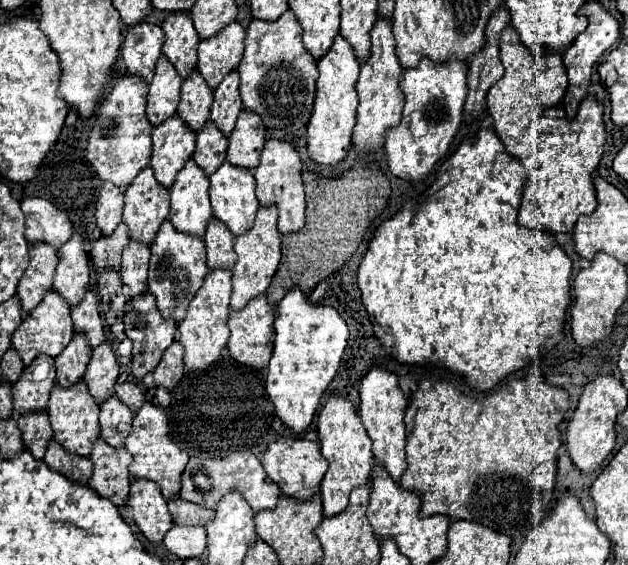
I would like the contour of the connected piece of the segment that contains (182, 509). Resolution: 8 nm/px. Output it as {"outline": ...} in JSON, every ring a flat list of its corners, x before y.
{"outline":[[181,496,169,500,169,512,175,524,187,524,187,526,193,526,193,524,205,526,209,520,213,520,213,514,215,514,215,510,203,508,195,502,185,502]]}

